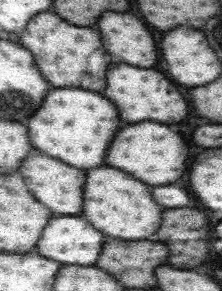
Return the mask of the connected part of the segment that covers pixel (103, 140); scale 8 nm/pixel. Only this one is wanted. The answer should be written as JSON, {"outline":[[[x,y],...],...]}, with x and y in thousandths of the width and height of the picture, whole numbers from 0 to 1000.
{"outline":[[[261,299],[230,302],[243,326],[207,340],[176,375],[180,388],[126,416],[140,488],[167,526],[261,533],[261,546],[297,546],[324,574],[423,581],[468,567],[468,540],[514,478],[514,443],[541,443],[541,388],[514,375],[514,354],[450,320],[387,313],[378,302]]]}

